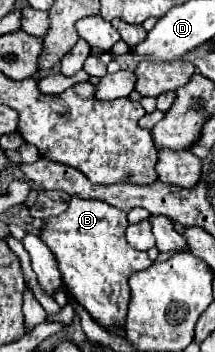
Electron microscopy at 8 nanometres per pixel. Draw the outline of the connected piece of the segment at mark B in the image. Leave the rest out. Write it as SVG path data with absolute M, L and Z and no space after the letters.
M73 196L69 208L55 218L49 218L41 240L51 248L59 262L63 284L73 298L91 314L91 318L109 330L111 326L125 328L131 288L127 284L133 272L151 266L147 252L139 252L125 240L127 214L101 200L83 200Z

